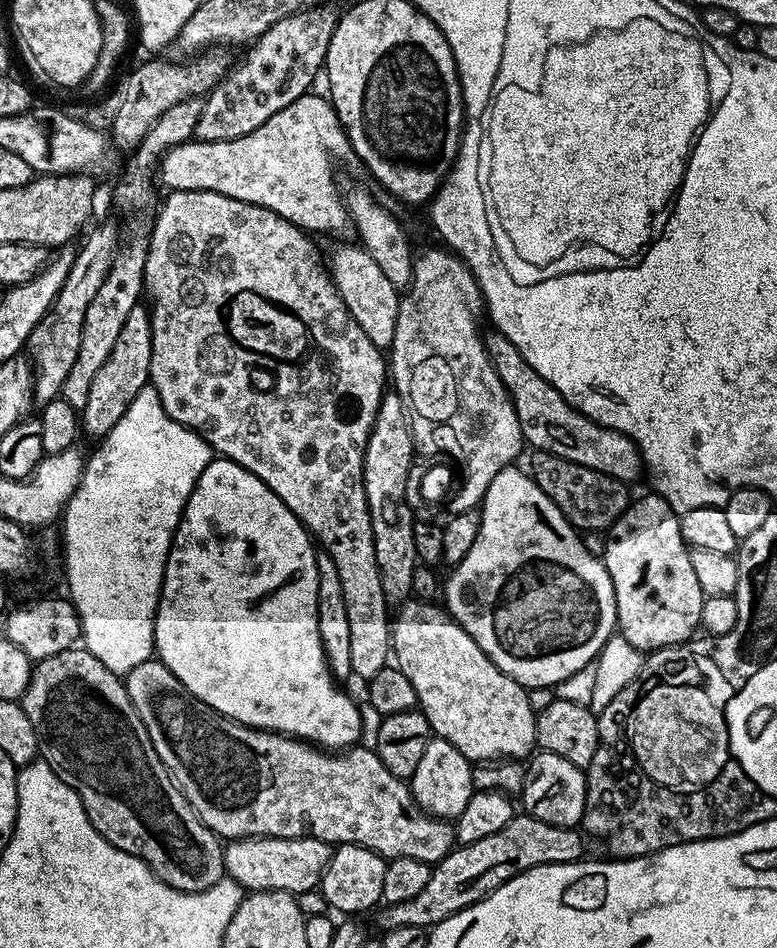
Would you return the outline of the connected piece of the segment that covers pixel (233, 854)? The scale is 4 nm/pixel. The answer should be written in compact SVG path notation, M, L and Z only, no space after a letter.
M307 834L294 838L248 836L245 840L230 840L224 844L224 871L227 879L238 882L240 887L248 892L264 892L268 888L293 894L315 892L320 887L320 879L330 862L333 851L333 845Z

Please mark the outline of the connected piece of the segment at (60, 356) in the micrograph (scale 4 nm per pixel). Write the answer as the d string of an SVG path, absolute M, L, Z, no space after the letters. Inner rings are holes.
M100 224L90 232L83 237L84 245L75 249L70 274L66 274L58 298L54 298L50 310L46 310L42 322L34 326L26 345L27 355L34 365L34 400L40 406L59 397L62 382L66 382L66 374L70 374L70 366L74 366L78 342L82 342L82 318L86 318L86 306L90 306L94 294L98 294L98 286L102 286L102 278L106 278L106 270L110 270L112 257L116 254L118 236L116 240L114 225Z

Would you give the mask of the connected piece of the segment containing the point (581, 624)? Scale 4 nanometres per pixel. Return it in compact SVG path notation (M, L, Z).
M517 466L503 468L498 474L494 474L494 482L486 490L483 501L478 509L480 513L480 525L478 526L478 538L474 538L474 546L470 546L466 558L451 569L446 583L442 588L443 603L446 611L456 623L460 624L474 638L474 642L482 649L498 667L510 678L514 678L525 689L529 688L552 688L563 680L571 678L578 670L582 670L587 664L593 663L603 646L614 635L616 622L616 599L614 598L614 586L610 574L604 569L604 561L590 554L583 545L581 533L572 527L572 524L554 506L551 498L536 484L527 471L524 472Z

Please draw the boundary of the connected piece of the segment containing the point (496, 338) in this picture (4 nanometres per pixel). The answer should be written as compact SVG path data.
M495 330L489 332L484 336L484 345L498 378L502 378L502 386L506 386L510 394L514 414L518 414L523 443L533 444L531 447L537 452L558 454L558 458L566 458L566 462L578 462L578 466L590 466L590 470L598 470L623 484L635 485L635 480L646 472L637 444L618 430L595 424L586 414L570 406L566 398L562 398L562 394L554 390L530 362L526 362L526 358L522 358L518 346L514 346L510 338Z

